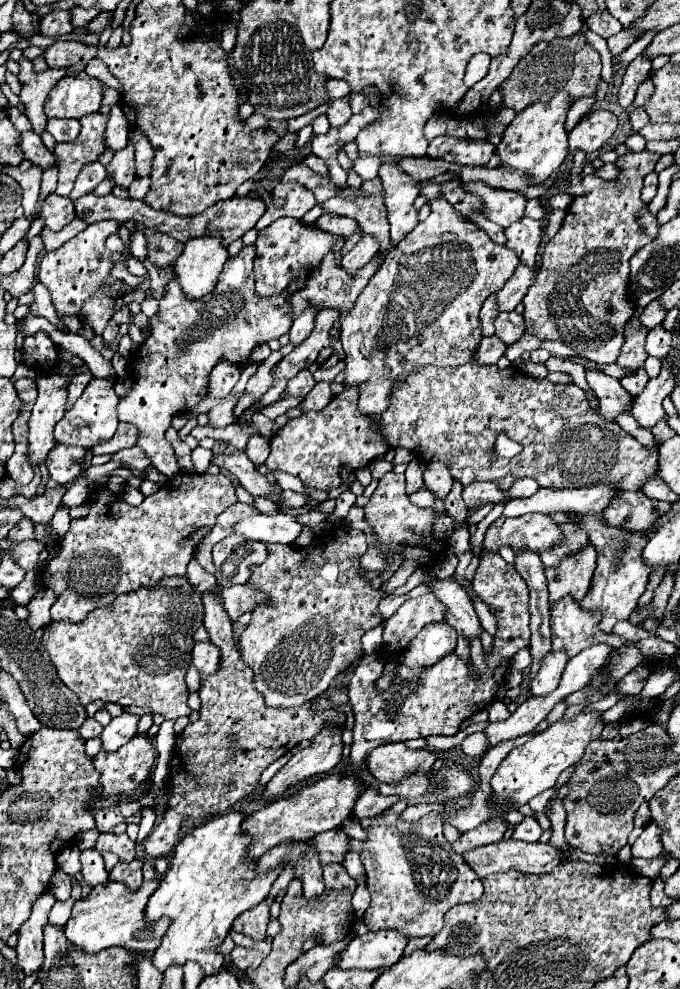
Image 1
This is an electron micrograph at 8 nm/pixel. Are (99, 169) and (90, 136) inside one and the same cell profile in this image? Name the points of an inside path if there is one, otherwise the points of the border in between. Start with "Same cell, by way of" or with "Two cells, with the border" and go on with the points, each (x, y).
Two cells, with the border (69, 197), (69, 194), (72, 192), (75, 180), (79, 175), (80, 169), (82, 169), (82, 167), (88, 161), (98, 160)

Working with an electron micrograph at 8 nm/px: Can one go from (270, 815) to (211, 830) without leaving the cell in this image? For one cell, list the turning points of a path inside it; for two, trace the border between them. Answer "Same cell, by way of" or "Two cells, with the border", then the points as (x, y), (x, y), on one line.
Two cells, with the border (246, 816), (240, 823), (240, 827), (252, 840), (246, 849), (248, 859), (256, 861)

